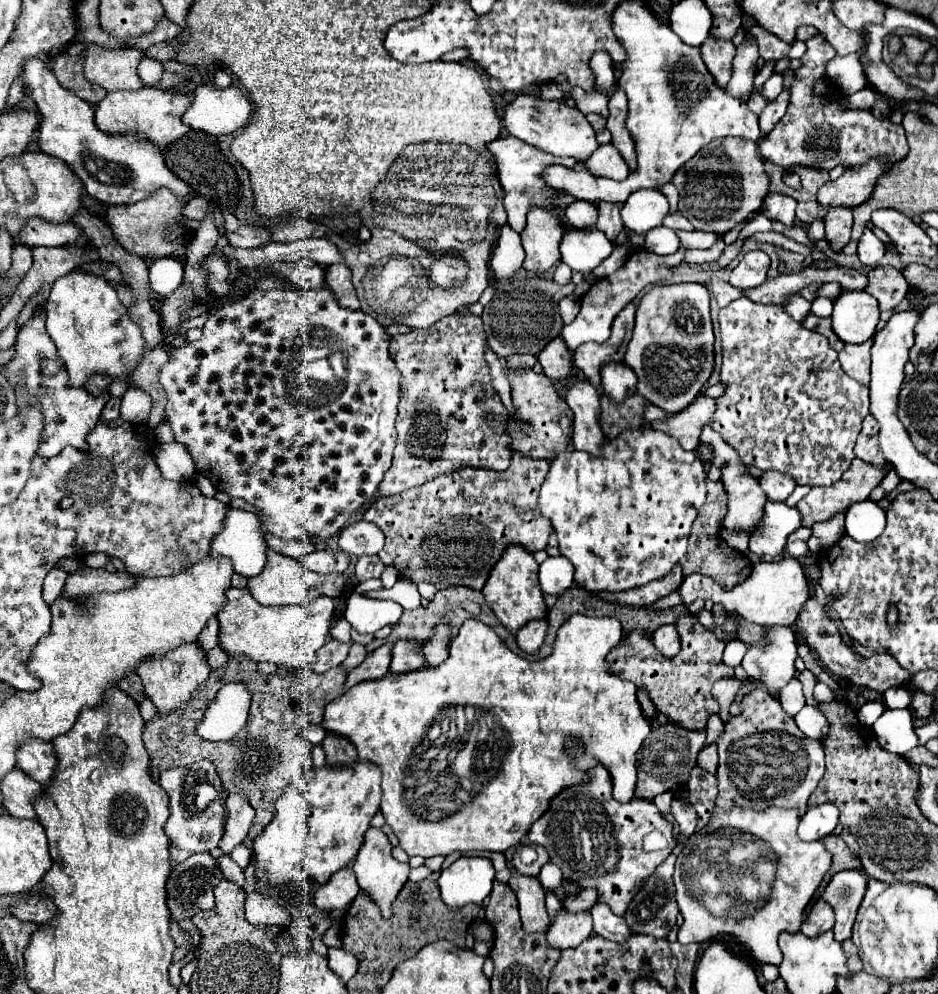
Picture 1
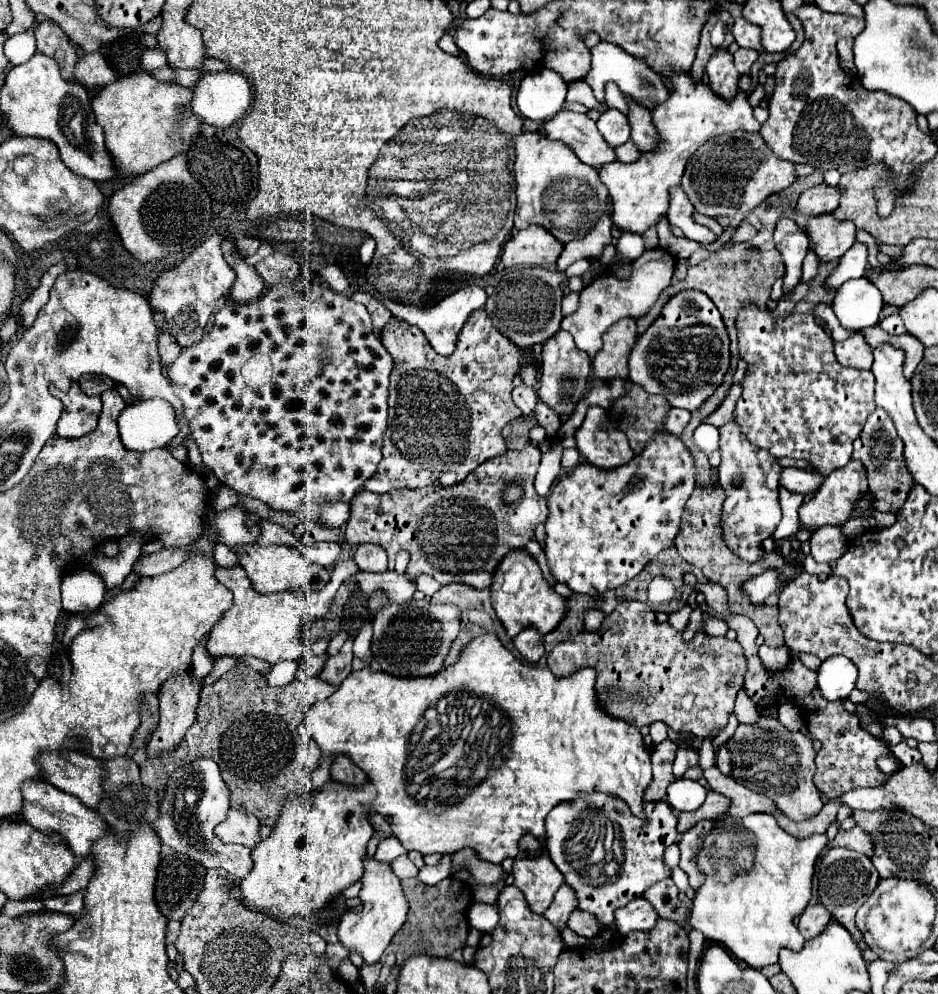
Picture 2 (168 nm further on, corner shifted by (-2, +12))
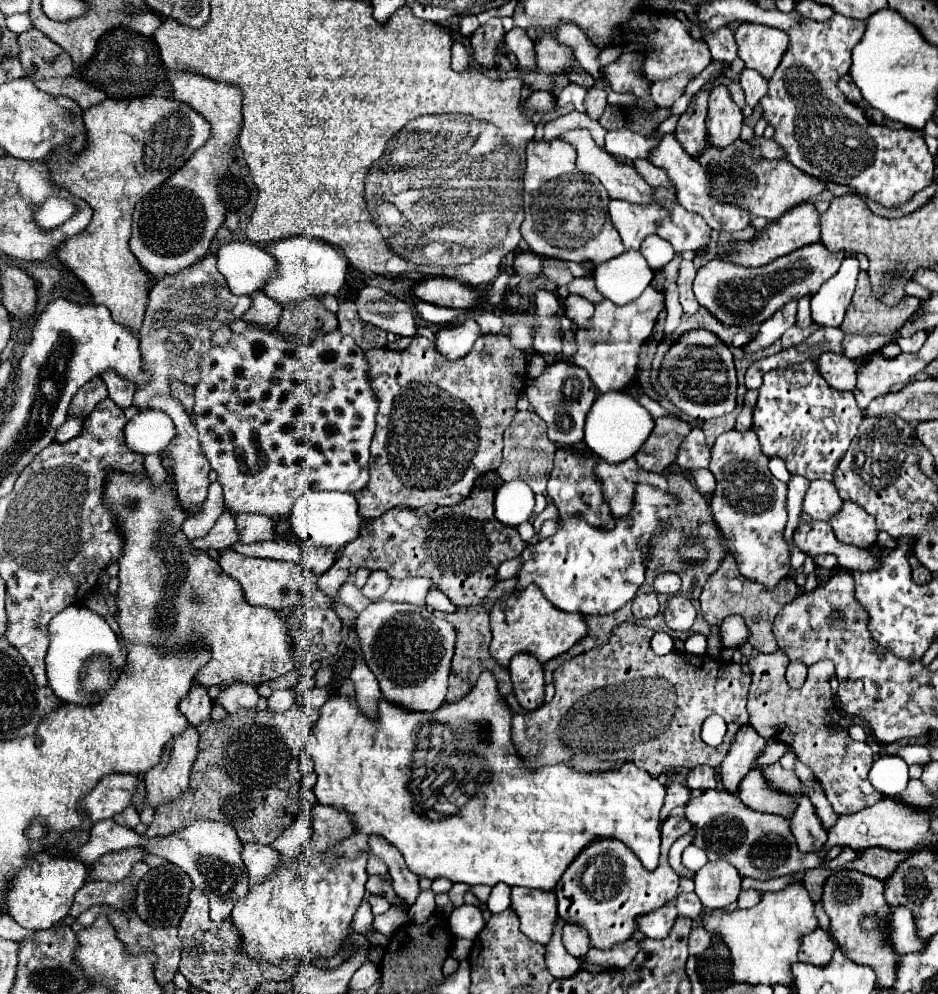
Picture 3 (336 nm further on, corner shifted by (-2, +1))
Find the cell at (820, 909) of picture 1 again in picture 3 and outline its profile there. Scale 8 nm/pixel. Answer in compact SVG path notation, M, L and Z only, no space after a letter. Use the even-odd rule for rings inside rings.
M816 928L804 936L798 958L808 964L824 966L828 962L828 958L832 958L832 950L834 950L834 942L832 942L830 934L824 932L822 928Z

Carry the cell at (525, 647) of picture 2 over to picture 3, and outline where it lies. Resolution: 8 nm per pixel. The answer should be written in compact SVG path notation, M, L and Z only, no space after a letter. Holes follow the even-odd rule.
M516 654L510 660L510 676L514 684L514 694L520 706L526 710L534 710L544 700L544 676L542 664L532 654Z

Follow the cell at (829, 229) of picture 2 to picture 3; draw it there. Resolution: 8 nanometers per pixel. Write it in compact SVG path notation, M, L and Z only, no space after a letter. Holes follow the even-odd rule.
M816 242L802 246L792 254L780 256L760 268L736 266L714 258L698 268L694 280L694 296L704 308L708 308L724 324L738 324L750 328L762 324L788 300L802 298L806 294L816 294L818 288L838 272L844 256L848 256L848 252L844 250L832 252L822 242Z

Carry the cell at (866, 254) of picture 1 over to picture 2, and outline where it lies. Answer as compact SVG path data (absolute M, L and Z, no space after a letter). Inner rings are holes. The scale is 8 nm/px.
M854 243L842 257L838 267L824 279L824 289L828 291L836 291L836 287L840 287L840 283L848 281L848 279L856 279L864 275L864 269L868 265L868 249L862 243Z

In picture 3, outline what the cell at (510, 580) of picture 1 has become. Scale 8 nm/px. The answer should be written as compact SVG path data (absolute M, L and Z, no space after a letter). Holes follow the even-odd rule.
M530 584L522 592L510 592L504 594L502 600L498 600L490 610L490 626L492 626L492 642L490 650L492 656L508 668L508 662L518 652L528 652L536 656L540 662L548 662L550 658L566 652L570 646L574 646L580 638L586 636L586 624L582 614L566 614L558 610L554 604L550 604L542 590L536 584Z

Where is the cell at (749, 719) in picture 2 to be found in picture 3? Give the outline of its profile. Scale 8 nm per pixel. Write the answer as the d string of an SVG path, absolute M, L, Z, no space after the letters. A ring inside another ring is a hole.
M748 724L742 726L730 744L728 756L720 766L720 778L724 782L724 788L736 792L742 774L748 774L756 766L756 760L764 748L766 740L754 728Z

